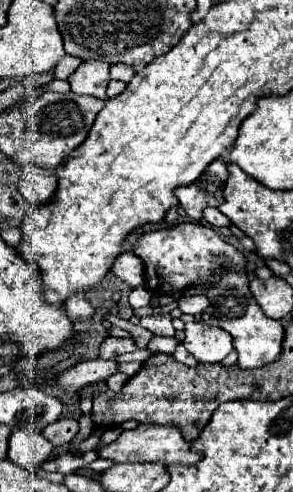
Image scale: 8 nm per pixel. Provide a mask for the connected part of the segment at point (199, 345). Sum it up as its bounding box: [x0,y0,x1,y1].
[182,322,232,364]

